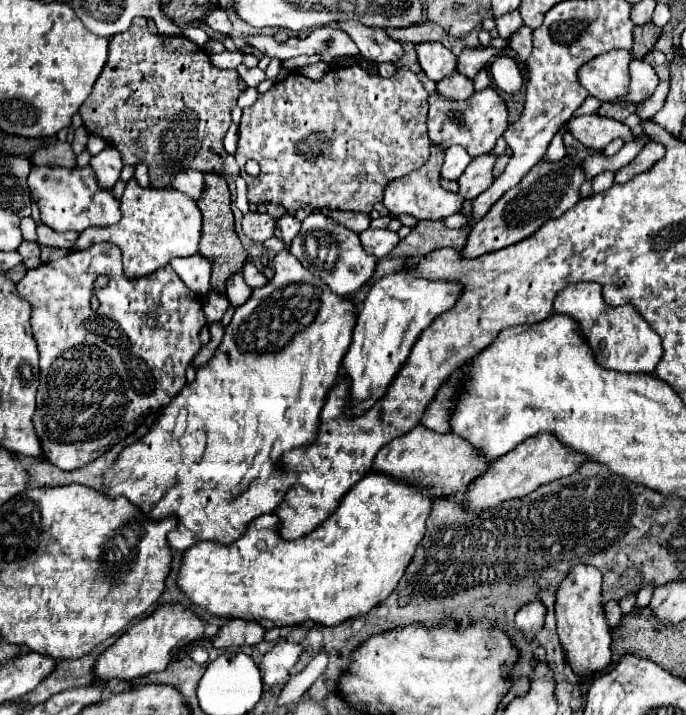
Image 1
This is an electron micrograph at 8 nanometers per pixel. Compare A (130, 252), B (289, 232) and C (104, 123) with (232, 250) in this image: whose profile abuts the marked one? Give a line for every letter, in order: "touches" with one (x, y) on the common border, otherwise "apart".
A: touches (201, 225)
B: apart
C: touches (213, 172)

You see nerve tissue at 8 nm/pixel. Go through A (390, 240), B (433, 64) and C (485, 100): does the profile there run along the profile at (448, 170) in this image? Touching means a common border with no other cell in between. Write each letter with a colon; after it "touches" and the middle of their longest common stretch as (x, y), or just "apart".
A: apart
B: apart
C: touches (461, 146)

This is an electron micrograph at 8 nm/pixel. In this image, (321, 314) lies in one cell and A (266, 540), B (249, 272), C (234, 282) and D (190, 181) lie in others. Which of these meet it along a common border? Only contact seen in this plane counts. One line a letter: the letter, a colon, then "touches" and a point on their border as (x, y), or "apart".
A: touches (234, 540)
B: touches (260, 286)
C: touches (246, 300)
D: apart

